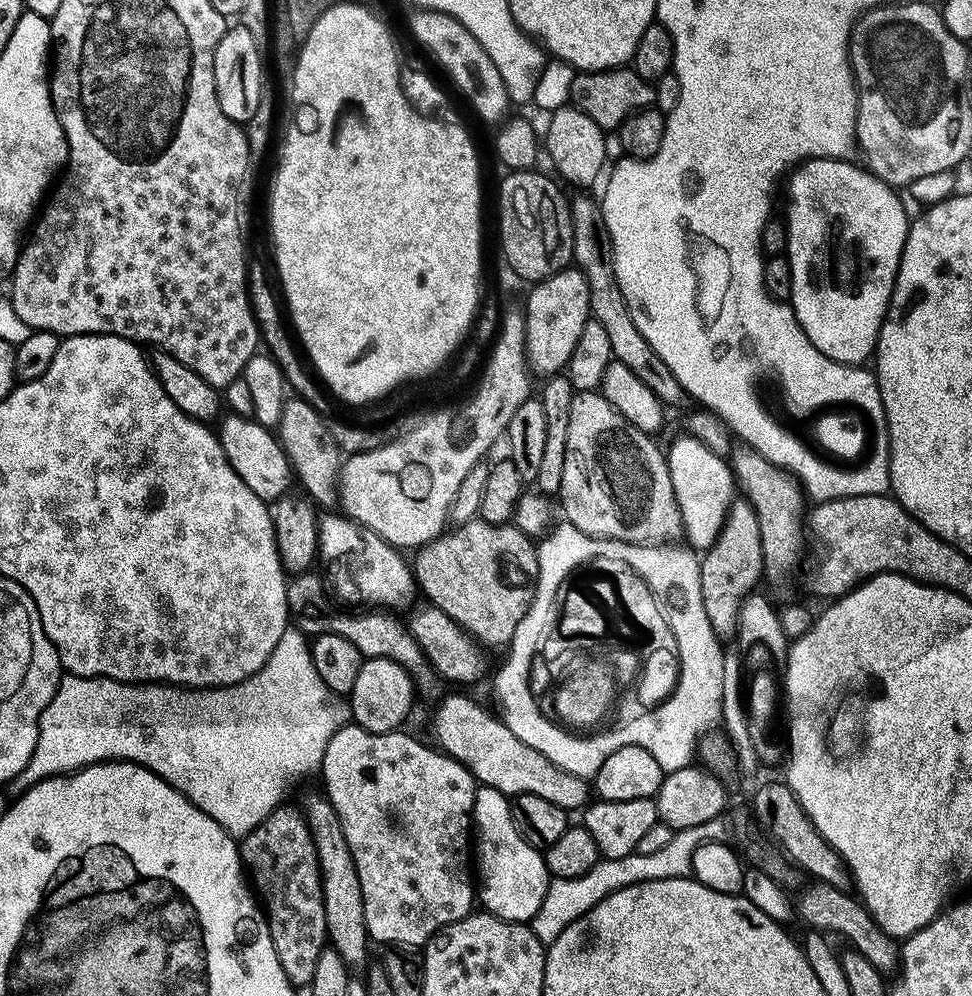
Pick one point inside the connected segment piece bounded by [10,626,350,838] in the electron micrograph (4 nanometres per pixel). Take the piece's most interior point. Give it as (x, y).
(233, 751)

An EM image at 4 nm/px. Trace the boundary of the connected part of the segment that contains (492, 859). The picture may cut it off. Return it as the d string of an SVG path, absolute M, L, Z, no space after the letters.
M477 787L474 806L472 807L472 823L474 825L474 872L478 877L478 900L483 911L503 920L513 920L515 924L530 922L534 914L538 914L538 906L542 906L542 898L546 898L546 890L550 883L548 867L541 849L535 848L518 830L512 817L512 802L503 792L493 788Z

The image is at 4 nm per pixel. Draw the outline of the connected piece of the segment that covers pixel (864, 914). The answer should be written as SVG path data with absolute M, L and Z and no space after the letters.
M814 882L796 900L796 912L807 923L806 926L826 934L834 932L852 942L851 947L873 963L874 968L884 977L893 977L901 967L900 944L897 939L885 934L872 920L867 908L854 896L848 896L843 889L829 884Z

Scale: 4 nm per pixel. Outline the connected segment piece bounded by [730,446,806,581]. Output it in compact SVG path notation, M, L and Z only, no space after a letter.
M747 446L733 447L730 467L734 484L742 491L743 499L754 506L758 516L758 530L762 530L762 554L764 555L764 575L770 581L784 580L800 564L800 555L806 548L806 492L799 480L770 462Z

